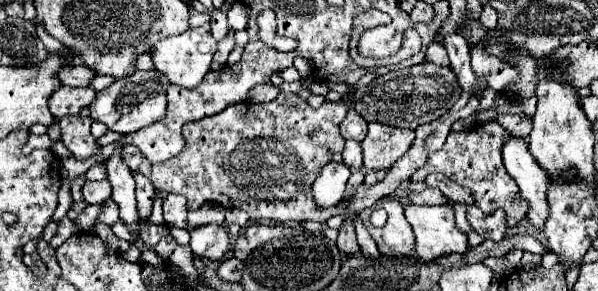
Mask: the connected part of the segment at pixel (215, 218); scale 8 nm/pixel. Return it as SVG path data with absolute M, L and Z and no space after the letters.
M206 203L202 209L188 211L188 229L196 229L198 225L210 225L210 223L224 223L224 209L216 207L214 203Z

